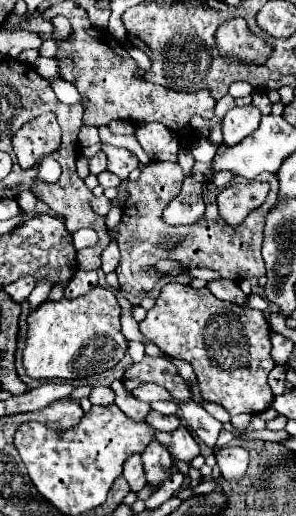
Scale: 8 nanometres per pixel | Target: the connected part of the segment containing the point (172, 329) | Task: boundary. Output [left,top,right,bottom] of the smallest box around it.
[140,282,274,416]

